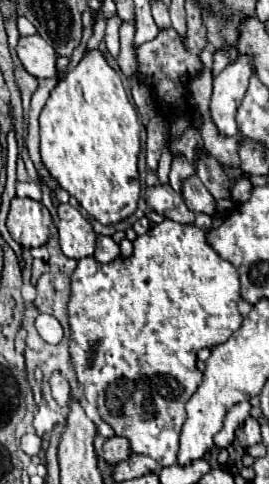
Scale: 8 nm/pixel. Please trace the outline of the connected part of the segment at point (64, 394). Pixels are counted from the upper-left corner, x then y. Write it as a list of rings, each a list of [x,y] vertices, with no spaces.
[[[61,373],[51,375],[49,385],[51,385],[53,399],[55,399],[55,401],[57,401],[61,407],[69,405],[69,401],[71,401],[71,387],[69,387],[69,383],[67,383],[67,381],[61,377]]]

